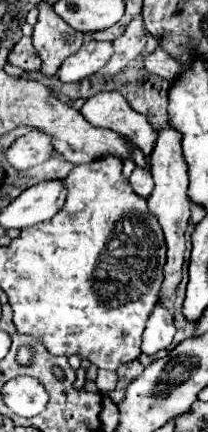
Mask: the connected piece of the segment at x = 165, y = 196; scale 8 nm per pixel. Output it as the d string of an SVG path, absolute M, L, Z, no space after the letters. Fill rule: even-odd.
M164 127L158 131L158 141L156 141L156 147L150 155L150 171L152 171L156 185L148 197L148 207L158 217L160 227L166 237L166 245L168 245L168 259L164 265L164 283L162 283L162 291L160 291L160 299L164 301L168 295L172 295L176 291L180 277L182 277L184 249L186 249L184 233L186 233L186 225L190 219L190 207L192 207L192 203L186 195L188 167L182 157L182 137L180 137L180 131L176 131L174 127Z

